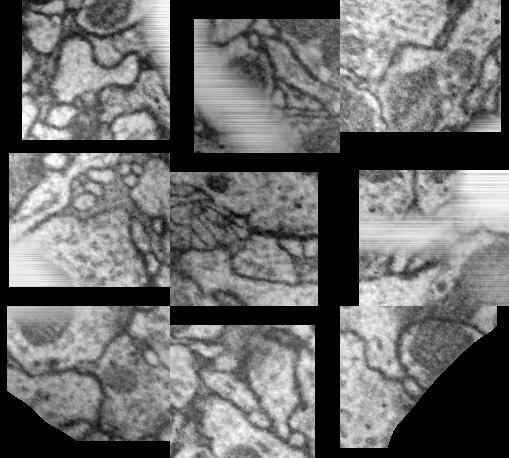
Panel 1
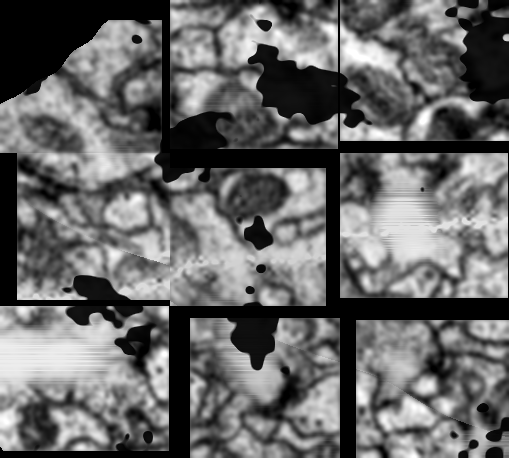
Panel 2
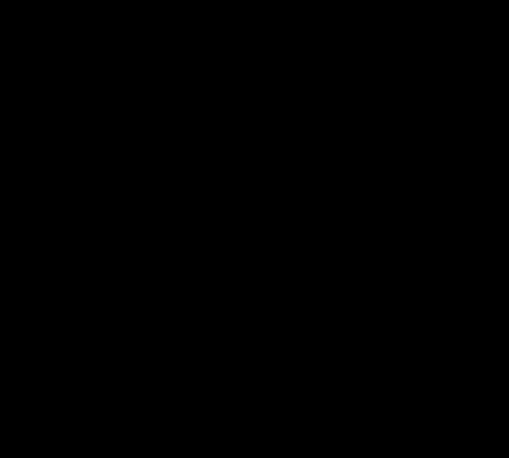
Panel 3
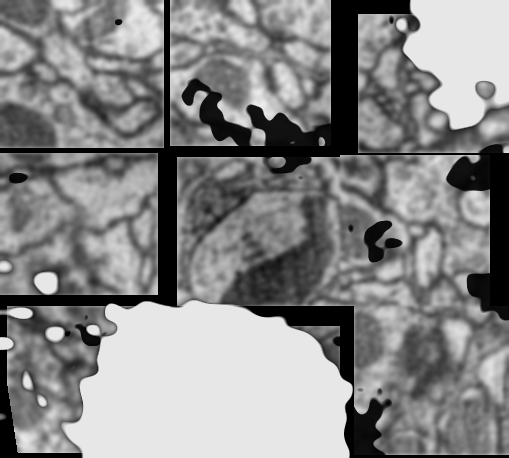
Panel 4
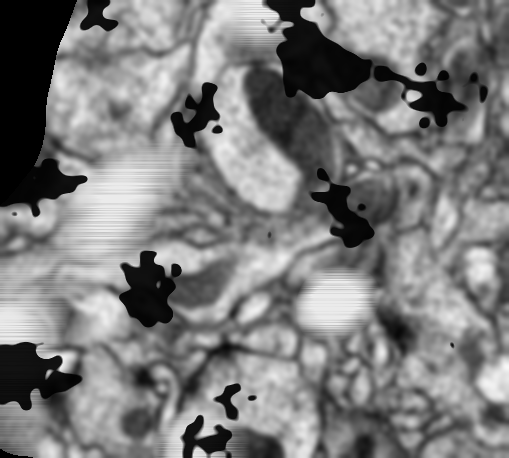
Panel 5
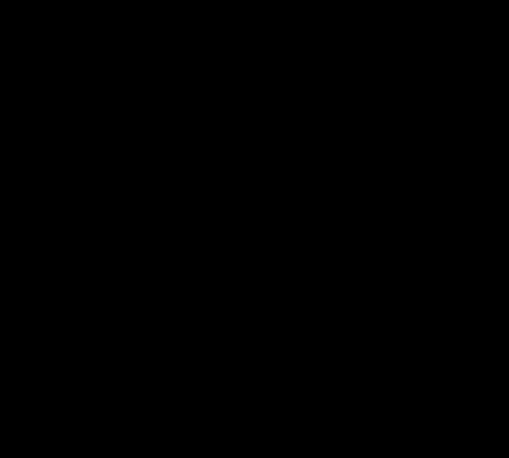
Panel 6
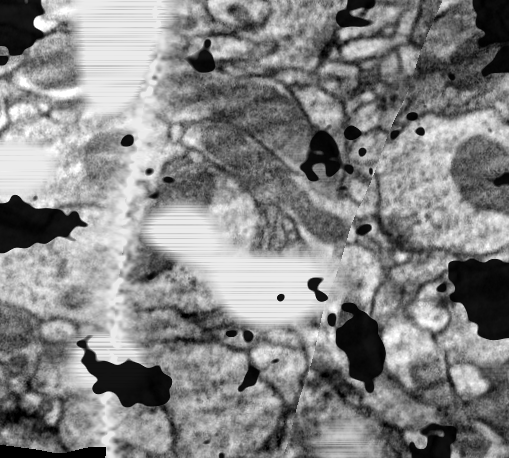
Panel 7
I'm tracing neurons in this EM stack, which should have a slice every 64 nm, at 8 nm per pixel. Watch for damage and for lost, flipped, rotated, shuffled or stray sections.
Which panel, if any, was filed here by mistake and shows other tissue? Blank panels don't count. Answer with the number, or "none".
2

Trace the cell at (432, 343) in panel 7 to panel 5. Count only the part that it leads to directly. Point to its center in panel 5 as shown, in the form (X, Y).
(82, 315)

